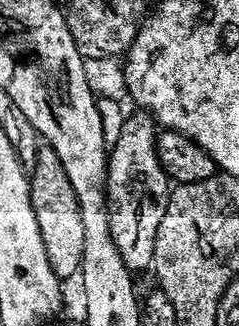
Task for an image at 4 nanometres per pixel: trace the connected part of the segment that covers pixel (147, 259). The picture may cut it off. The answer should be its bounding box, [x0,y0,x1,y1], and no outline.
[105,112,171,272]

